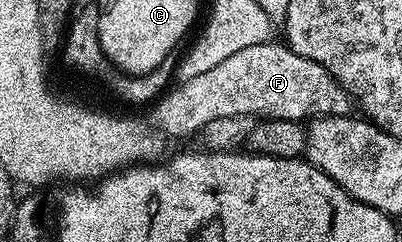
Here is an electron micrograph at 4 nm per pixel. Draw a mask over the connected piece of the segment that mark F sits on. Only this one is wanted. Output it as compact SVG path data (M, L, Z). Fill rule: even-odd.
M275 43L245 46L245 50L237 50L237 54L225 58L225 62L213 66L213 70L205 70L205 74L197 74L197 78L182 81L178 85L180 88L172 87L154 105L154 123L158 131L168 137L191 136L213 122L213 118L234 116L303 122L317 116L352 115L350 94L337 83L333 74L329 74L329 70L325 70L325 66L297 54L286 43Z

